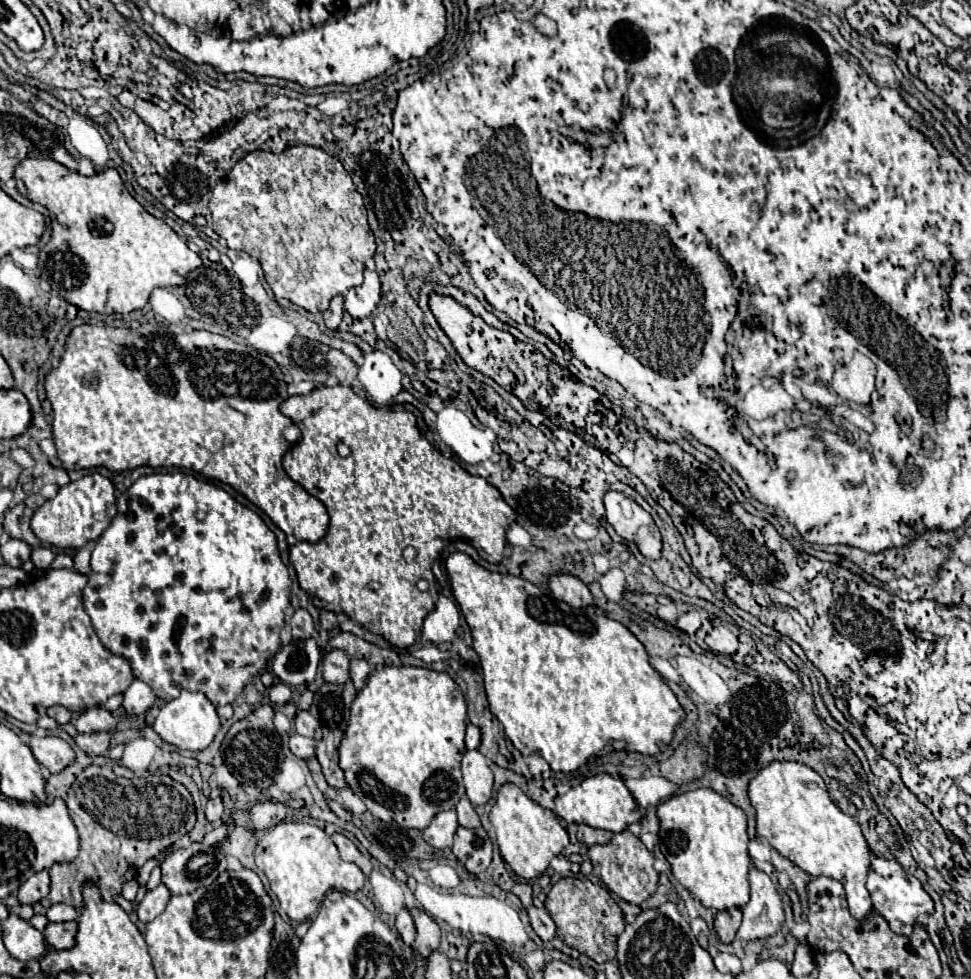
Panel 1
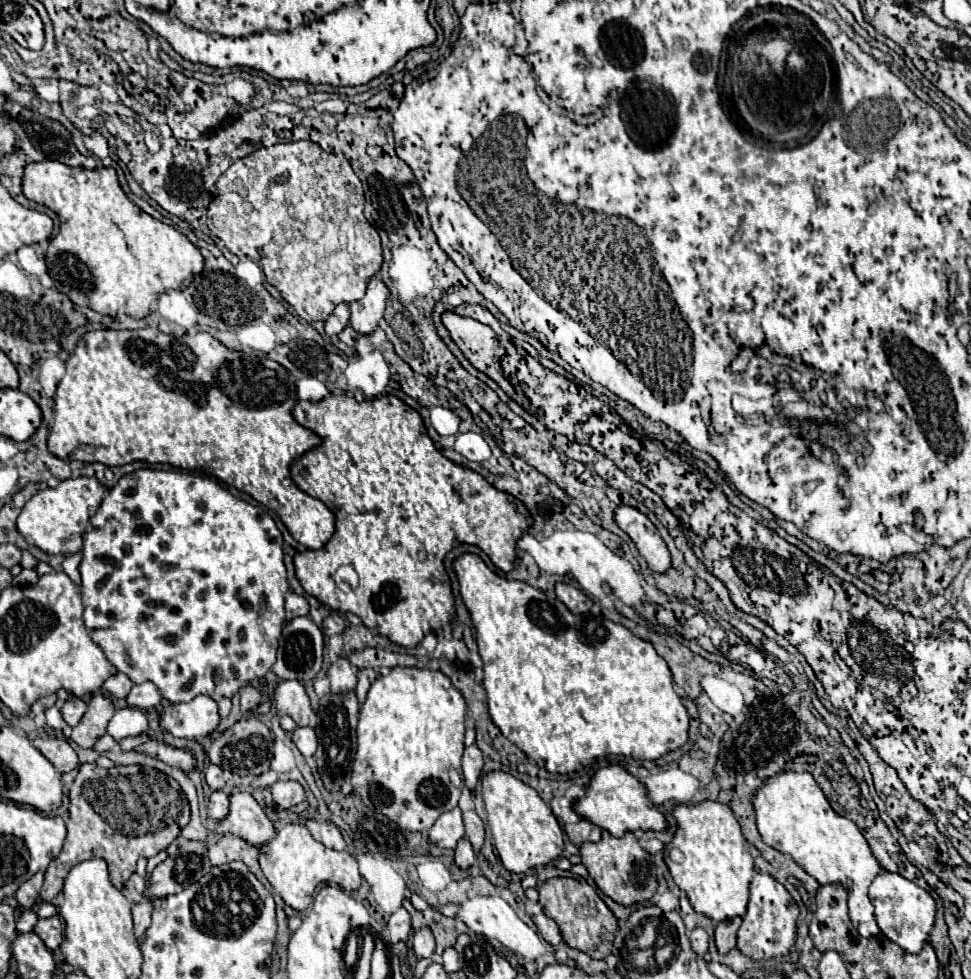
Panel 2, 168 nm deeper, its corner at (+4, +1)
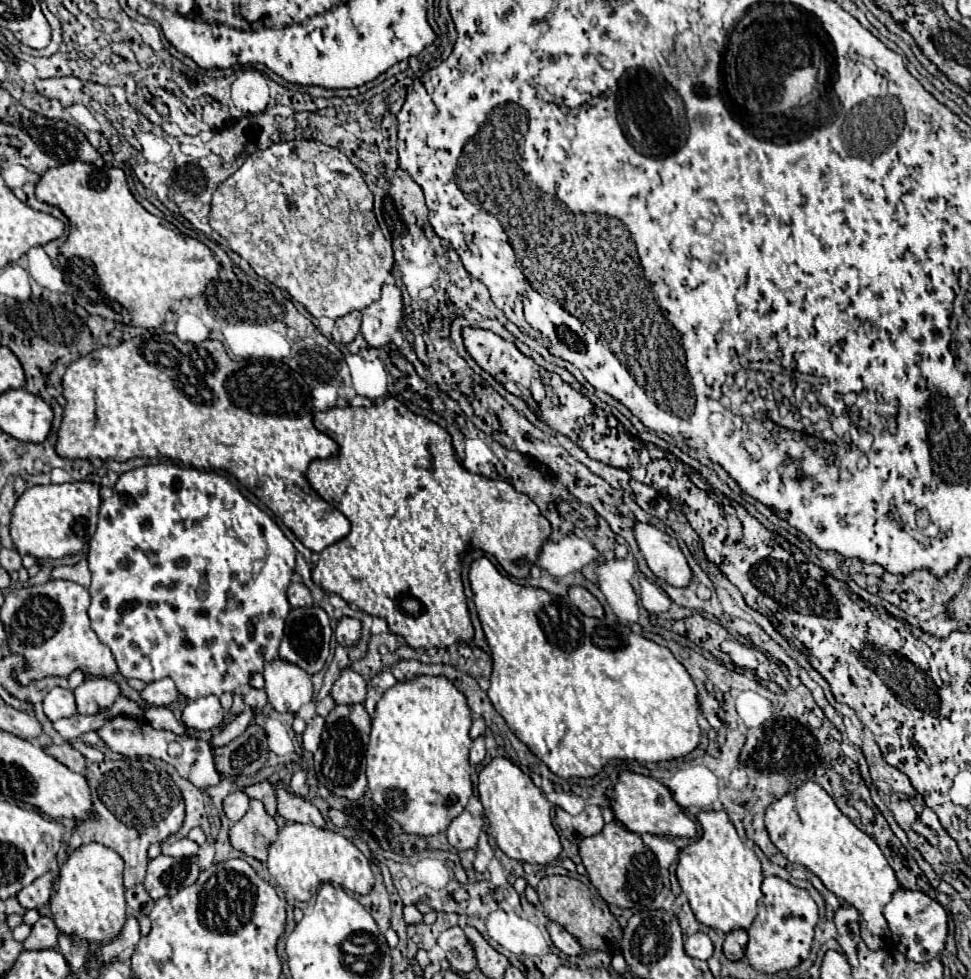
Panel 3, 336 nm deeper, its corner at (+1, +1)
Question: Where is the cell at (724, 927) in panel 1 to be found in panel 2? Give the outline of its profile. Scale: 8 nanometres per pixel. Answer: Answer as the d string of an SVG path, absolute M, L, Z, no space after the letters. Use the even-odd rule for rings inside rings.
M732 917L732 919L726 919L726 921L720 921L716 925L716 947L720 953L726 953L730 951L732 947L736 947L736 931L740 927L740 917Z

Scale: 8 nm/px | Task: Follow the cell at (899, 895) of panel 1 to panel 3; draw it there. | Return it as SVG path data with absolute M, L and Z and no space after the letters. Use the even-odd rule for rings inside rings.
M899 889L897 893L893 893L893 899L883 907L883 915L889 923L891 933L895 935L893 937L895 949L901 951L907 959L915 963L925 963L943 953L945 939L947 939L947 913L929 895L921 891Z

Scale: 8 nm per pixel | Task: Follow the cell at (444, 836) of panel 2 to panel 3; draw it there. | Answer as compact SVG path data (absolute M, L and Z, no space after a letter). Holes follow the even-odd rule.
M463 811L447 829L447 839L457 851L477 849L477 839L483 829L483 819L471 815L469 811Z

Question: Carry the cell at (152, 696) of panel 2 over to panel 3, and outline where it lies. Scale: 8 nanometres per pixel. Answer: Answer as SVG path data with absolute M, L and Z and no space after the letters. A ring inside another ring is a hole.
M165 677L161 681L155 681L155 683L149 683L143 691L141 691L141 697L145 703L149 705L157 705L157 707L169 707L171 703L177 701L179 697L179 691L175 687L175 681L171 677Z

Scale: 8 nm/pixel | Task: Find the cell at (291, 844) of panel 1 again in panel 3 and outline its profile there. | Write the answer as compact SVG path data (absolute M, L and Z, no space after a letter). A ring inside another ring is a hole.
M287 823L277 839L269 847L267 867L271 877L279 883L285 895L297 901L309 901L319 883L339 883L343 889L349 889L359 895L367 895L373 889L373 871L367 857L341 833L321 829L315 825Z

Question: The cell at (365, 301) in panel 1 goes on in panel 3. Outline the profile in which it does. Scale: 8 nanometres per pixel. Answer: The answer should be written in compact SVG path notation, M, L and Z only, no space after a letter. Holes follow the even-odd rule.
M383 285L381 299L371 307L363 309L361 335L371 347L385 347L393 341L393 335L399 331L403 317L401 291L395 285Z

